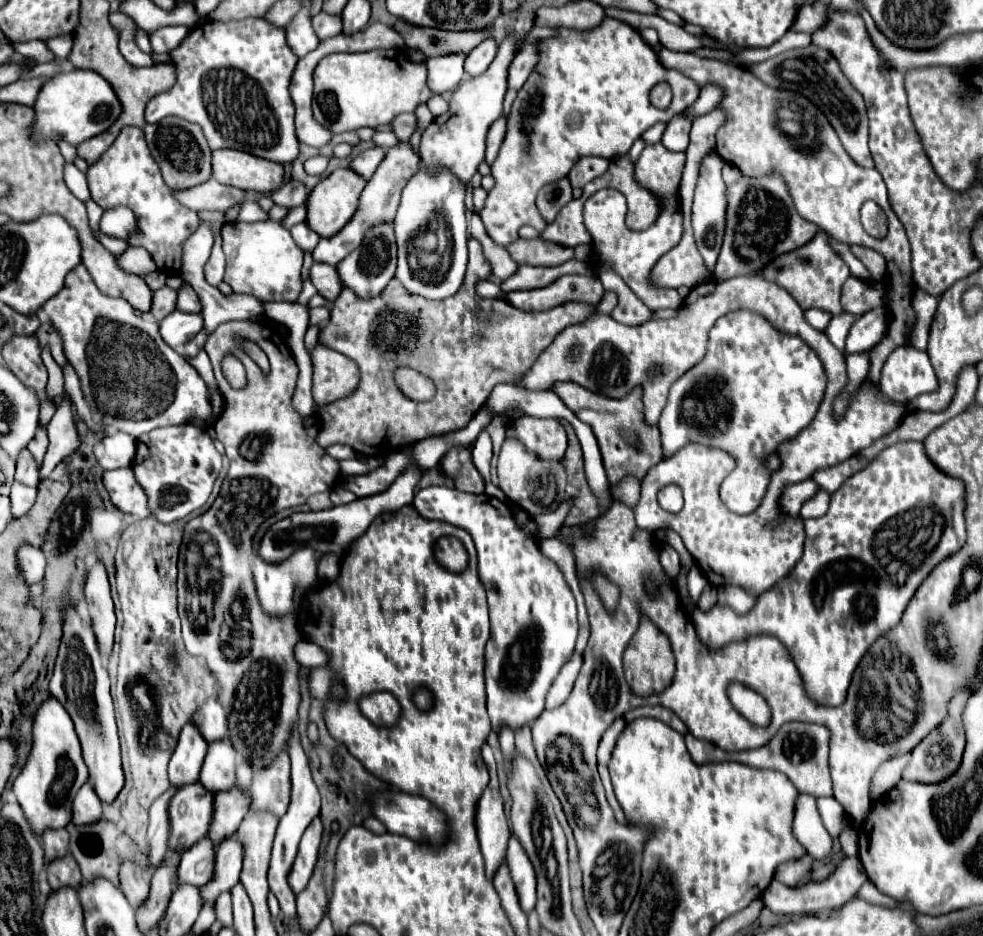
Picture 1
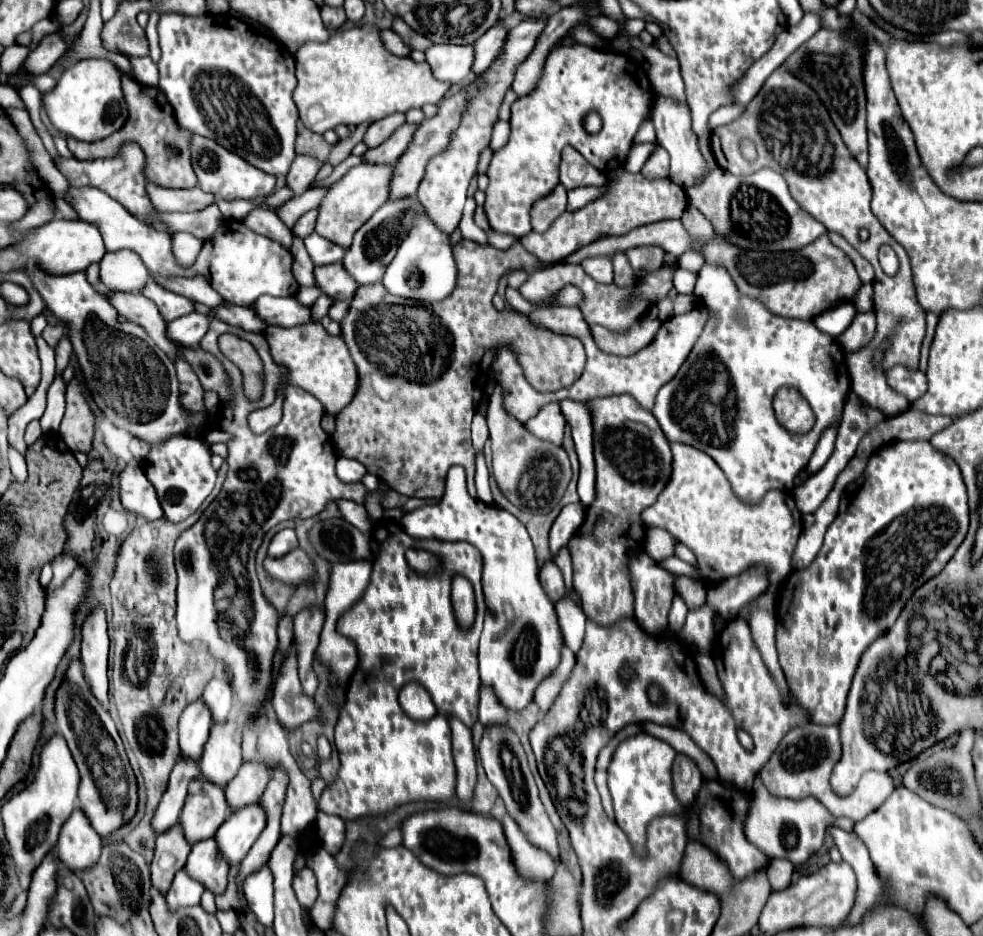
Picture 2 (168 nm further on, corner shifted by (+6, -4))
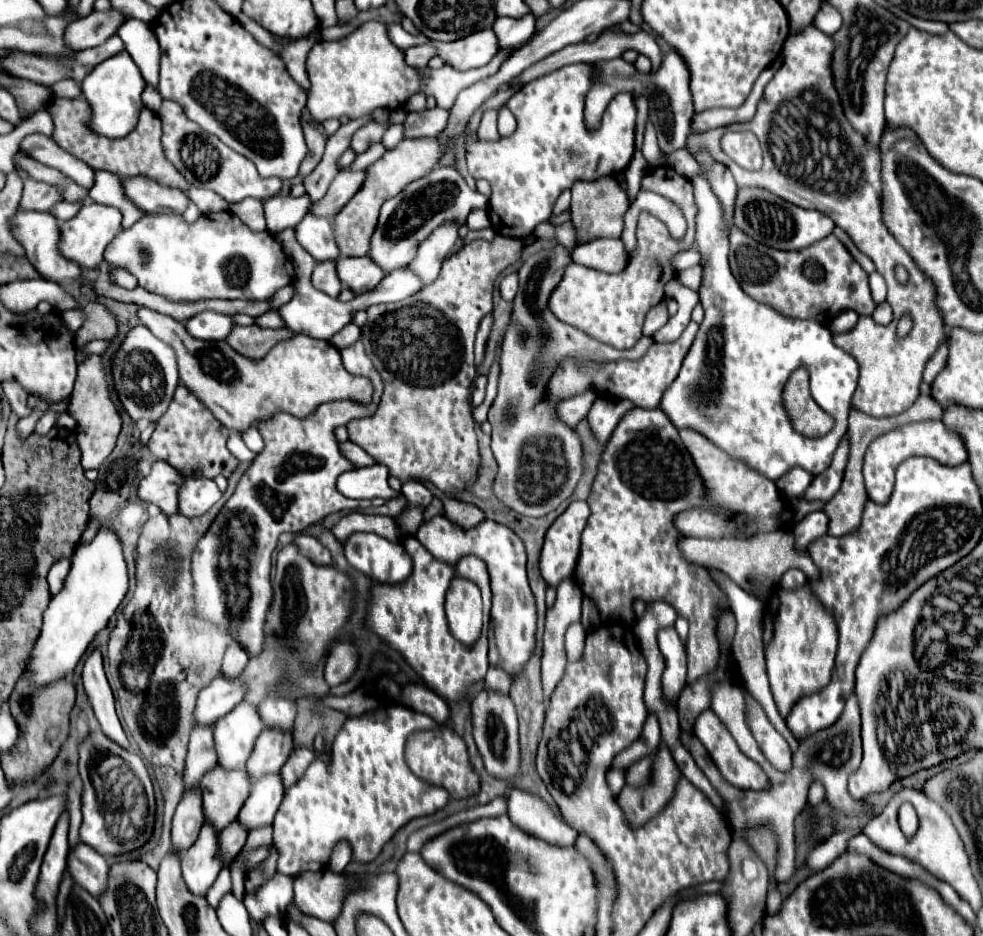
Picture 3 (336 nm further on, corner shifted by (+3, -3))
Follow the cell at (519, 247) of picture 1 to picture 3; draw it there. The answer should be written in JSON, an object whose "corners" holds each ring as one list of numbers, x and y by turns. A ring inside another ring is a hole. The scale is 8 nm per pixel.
{"corners":[[495,236,493,240,473,240,463,246,451,258,443,262,439,278,409,296,407,300,383,306,371,306,367,310,367,324,363,326,361,342,379,370,385,392,379,402,379,410,373,418,363,418,349,422,349,438,359,444,369,456,379,464,389,468,391,476,397,476,401,482,425,478,433,482,443,494,459,494,467,484,475,480,479,466,477,436,473,432,473,418,469,406,469,388,475,378,475,360,473,360,473,342,479,328,479,322,493,308,493,282,495,278,513,262,519,260,523,242,517,238]]}

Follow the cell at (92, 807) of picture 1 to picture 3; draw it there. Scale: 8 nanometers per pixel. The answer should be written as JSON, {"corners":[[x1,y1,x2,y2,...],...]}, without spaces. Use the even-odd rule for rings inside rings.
{"corners":[[79,842,71,850,67,862,75,884,85,888,93,898,99,898,107,890,109,864,101,854,91,850,91,846]]}

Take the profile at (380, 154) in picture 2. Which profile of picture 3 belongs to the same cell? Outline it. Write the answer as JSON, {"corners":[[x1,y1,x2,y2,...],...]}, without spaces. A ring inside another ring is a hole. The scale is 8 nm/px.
{"corners":[[439,106,431,110,421,110,421,112,411,112,405,118,405,136,407,138,421,138,429,136,435,138,439,136,449,122,449,110,443,110]]}

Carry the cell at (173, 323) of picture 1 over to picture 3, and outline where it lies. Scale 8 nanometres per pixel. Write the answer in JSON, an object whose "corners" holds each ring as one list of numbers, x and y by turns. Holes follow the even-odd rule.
{"corners":[[205,310,189,318,185,328,197,340,217,342,217,340,225,340,231,334,231,330,235,328,235,320,231,316,225,316,213,310]]}

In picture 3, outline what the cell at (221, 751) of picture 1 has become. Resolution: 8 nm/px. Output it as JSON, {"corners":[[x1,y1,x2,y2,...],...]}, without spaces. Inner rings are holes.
{"corners":[[243,700,235,710,215,722,215,746,219,764,229,770,245,768,245,762,253,750,255,738,263,730,263,720,257,708]]}

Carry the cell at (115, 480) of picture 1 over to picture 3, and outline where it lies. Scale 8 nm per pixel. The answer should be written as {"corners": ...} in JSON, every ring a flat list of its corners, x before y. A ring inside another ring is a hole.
{"corners":[[155,462,153,470,139,484,139,498,151,504,157,504,165,514,177,514,177,492,183,484,181,474,167,466,167,462]]}

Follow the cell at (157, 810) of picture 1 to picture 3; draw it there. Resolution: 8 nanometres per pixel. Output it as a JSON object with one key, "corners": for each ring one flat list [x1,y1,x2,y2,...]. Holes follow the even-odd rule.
{"corners":[[195,724,189,740,187,768,185,768,185,790,197,788,199,778,217,764,217,750,213,740,213,726]]}

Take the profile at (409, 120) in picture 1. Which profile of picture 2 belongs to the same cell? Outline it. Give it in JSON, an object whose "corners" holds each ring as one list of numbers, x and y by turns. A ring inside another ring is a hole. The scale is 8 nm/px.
{"corners":[[396,113,396,115,388,115,376,123,372,123,364,135,364,143,370,147,378,147,380,143,384,143,400,125,404,123,404,115]]}

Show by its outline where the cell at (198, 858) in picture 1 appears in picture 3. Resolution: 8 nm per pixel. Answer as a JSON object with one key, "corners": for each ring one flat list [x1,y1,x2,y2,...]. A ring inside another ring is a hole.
{"corners":[[233,822,221,830,219,840,221,840,221,852,223,852,225,862,231,862,231,858,239,854,239,850,245,846,247,834,249,834,247,828,243,828,239,822]]}

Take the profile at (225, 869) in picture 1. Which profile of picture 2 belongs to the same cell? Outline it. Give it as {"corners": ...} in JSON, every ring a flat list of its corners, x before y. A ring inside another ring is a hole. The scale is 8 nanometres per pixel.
{"corners":[[248,807,244,811,232,813,216,831,214,839,226,863,230,867,238,865,240,859,248,853,260,831,264,829,264,817,260,815,260,807]]}

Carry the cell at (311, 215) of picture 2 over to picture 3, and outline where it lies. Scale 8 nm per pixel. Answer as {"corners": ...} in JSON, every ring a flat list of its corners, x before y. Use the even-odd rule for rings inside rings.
{"corners":[[341,168,337,172,337,176,333,178,327,196,311,206,311,212,315,216,323,216,327,220,331,220,353,196,355,192,363,186,367,176,367,170,349,170,349,168]]}

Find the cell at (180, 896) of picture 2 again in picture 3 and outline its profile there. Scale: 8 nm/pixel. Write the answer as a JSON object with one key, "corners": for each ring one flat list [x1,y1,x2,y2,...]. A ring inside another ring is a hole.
{"corners":[[207,822,203,824,197,842,181,856,183,878,193,894,205,896,223,866,225,862,219,850,219,830]]}

